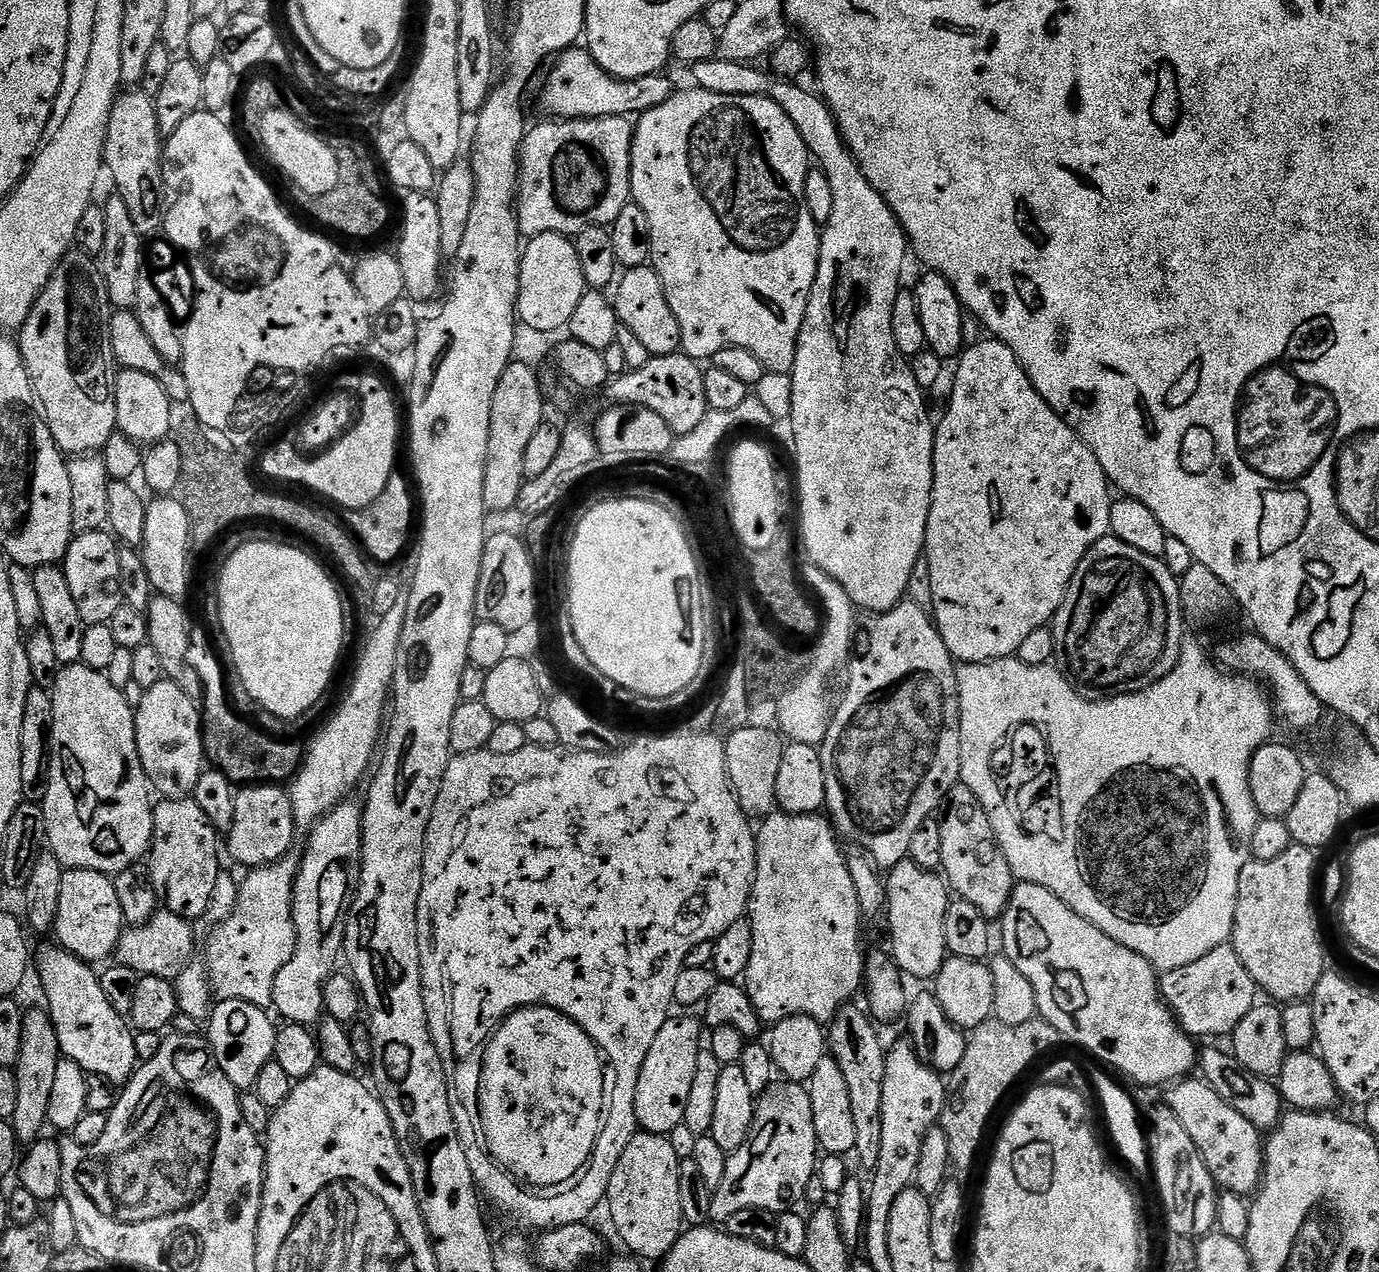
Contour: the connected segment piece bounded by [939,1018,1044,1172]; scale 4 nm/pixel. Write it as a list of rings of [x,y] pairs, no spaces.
[[[990,1019],[982,1026],[971,1029],[962,1062],[947,1077],[944,1112],[940,1116],[939,1127],[946,1130],[950,1142],[950,1158],[955,1171],[968,1172],[976,1164],[984,1131],[1000,1104],[1000,1099],[1008,1092],[1008,1087],[1036,1060],[1036,1047],[1043,1042],[1041,1025],[1033,1022],[1022,1026],[1006,1026]]]

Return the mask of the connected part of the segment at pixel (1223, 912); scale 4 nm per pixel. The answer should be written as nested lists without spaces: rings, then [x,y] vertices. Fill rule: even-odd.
[[[1192,638],[1185,639],[1178,662],[1174,666],[1174,670],[1170,670],[1170,674],[1166,674],[1161,680],[1151,681],[1139,690],[1128,690],[1123,694],[1109,695],[1112,696],[1109,700],[1087,700],[1086,697],[1079,696],[1076,693],[1079,692],[1077,685],[1073,684],[1059,667],[1052,664],[1026,666],[1026,662],[1015,658],[991,660],[985,664],[960,664],[956,670],[956,677],[958,678],[958,694],[960,695],[960,783],[966,785],[973,792],[974,798],[978,798],[978,802],[982,802],[982,810],[986,810],[986,814],[990,818],[990,826],[994,830],[998,846],[1002,850],[1006,862],[1010,862],[1012,875],[1019,883],[1046,886],[1046,890],[1050,890],[1058,898],[1062,898],[1062,902],[1066,902],[1066,906],[1070,906],[1070,910],[1074,910],[1074,914],[1086,918],[1086,922],[1098,926],[1098,930],[1102,930],[1102,934],[1106,934],[1110,938],[1114,938],[1114,942],[1134,950],[1134,954],[1142,954],[1142,958],[1146,958],[1146,962],[1150,962],[1160,974],[1170,970],[1178,970],[1178,966],[1186,966],[1190,962],[1198,962],[1198,958],[1202,958],[1202,954],[1210,954],[1210,950],[1231,941],[1234,910],[1238,902],[1238,878],[1242,874],[1242,866],[1246,866],[1248,861],[1252,859],[1251,842],[1254,839],[1256,824],[1262,818],[1254,806],[1254,794],[1250,794],[1252,759],[1256,757],[1256,753],[1265,744],[1273,739],[1274,704],[1261,681],[1251,676],[1233,674],[1225,670],[1216,663],[1209,653],[1207,656],[1203,646]]]

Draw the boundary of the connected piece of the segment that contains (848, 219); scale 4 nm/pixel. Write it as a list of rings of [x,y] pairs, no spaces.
[[[716,62],[695,65],[695,83],[704,88],[710,94],[726,94],[727,96],[767,96],[768,99],[782,106],[786,110],[786,118],[794,122],[794,130],[802,134],[802,142],[806,142],[808,155],[814,161],[815,167],[826,174],[830,182],[830,191],[834,193],[834,211],[830,213],[830,222],[822,225],[820,233],[820,261],[818,262],[818,274],[812,287],[812,293],[806,306],[806,318],[802,330],[798,334],[796,343],[796,357],[794,366],[790,373],[793,384],[793,408],[790,417],[792,424],[792,444],[796,447],[796,484],[800,487],[800,536],[804,539],[804,548],[815,567],[823,570],[827,576],[834,578],[842,590],[852,600],[857,609],[865,608],[868,614],[885,612],[894,606],[898,606],[908,596],[910,586],[910,574],[914,574],[914,566],[924,555],[924,539],[926,538],[926,522],[930,518],[930,506],[932,505],[932,487],[934,486],[934,420],[928,417],[928,408],[924,405],[925,389],[920,388],[914,380],[911,366],[905,356],[894,346],[894,302],[902,290],[900,275],[904,272],[904,259],[910,256],[910,245],[904,228],[898,222],[896,215],[890,210],[890,206],[882,198],[874,186],[862,174],[862,170],[856,165],[856,159],[852,152],[846,147],[840,131],[836,128],[836,119],[828,104],[815,91],[807,92],[796,82],[778,80],[767,71],[755,72],[752,66],[740,66],[737,72],[723,72],[721,65]]]

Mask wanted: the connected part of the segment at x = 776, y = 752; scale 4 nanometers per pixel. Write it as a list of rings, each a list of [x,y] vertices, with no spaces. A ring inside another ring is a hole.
[[[749,726],[730,734],[724,740],[726,770],[732,789],[738,798],[738,806],[752,822],[763,821],[764,817],[771,816],[778,808],[776,802],[778,769],[782,766],[782,754],[786,744],[779,731],[769,728]]]

